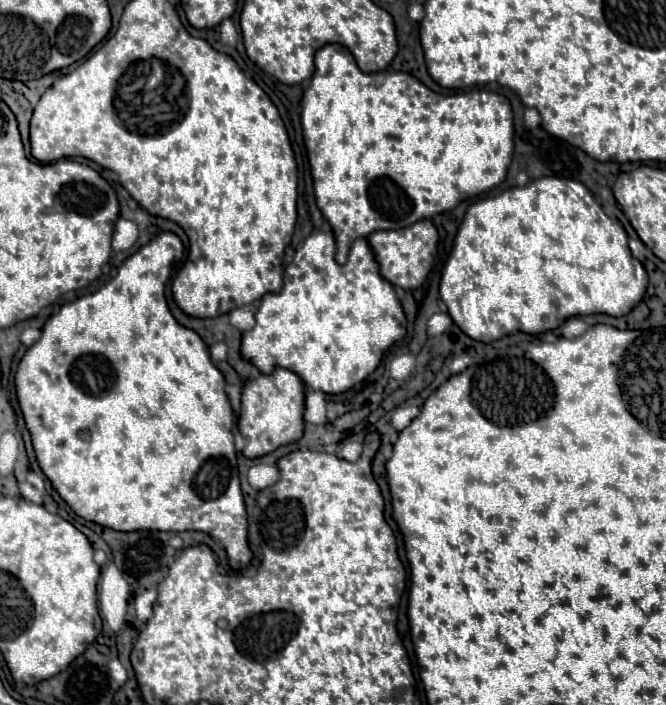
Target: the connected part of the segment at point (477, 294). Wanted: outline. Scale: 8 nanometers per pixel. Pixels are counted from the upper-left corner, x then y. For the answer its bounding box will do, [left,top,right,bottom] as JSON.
[440,176,648,342]

